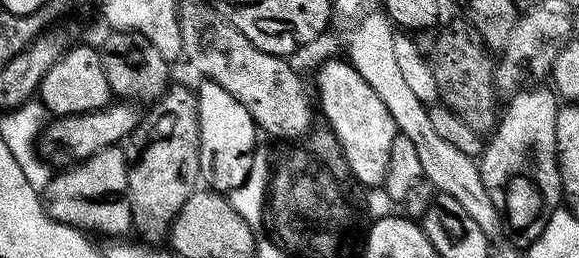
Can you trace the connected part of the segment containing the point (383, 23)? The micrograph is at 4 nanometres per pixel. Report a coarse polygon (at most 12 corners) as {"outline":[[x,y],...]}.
{"outline":[[386,16],[347,41],[351,65],[413,139],[423,177],[495,239],[501,211],[476,158],[445,143],[405,83]]}

